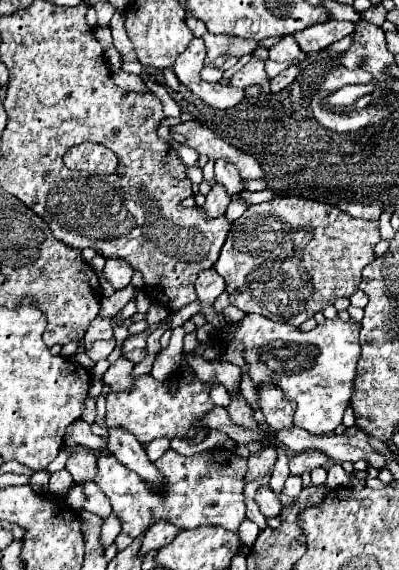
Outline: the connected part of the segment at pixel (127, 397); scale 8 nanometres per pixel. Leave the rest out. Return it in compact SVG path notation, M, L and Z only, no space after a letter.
M141 375L133 389L123 393L107 393L107 427L123 427L145 445L157 437L183 437L201 415L215 407L209 391L211 387L205 387L199 379L181 379L179 391L169 395L165 383L155 381L151 375Z

